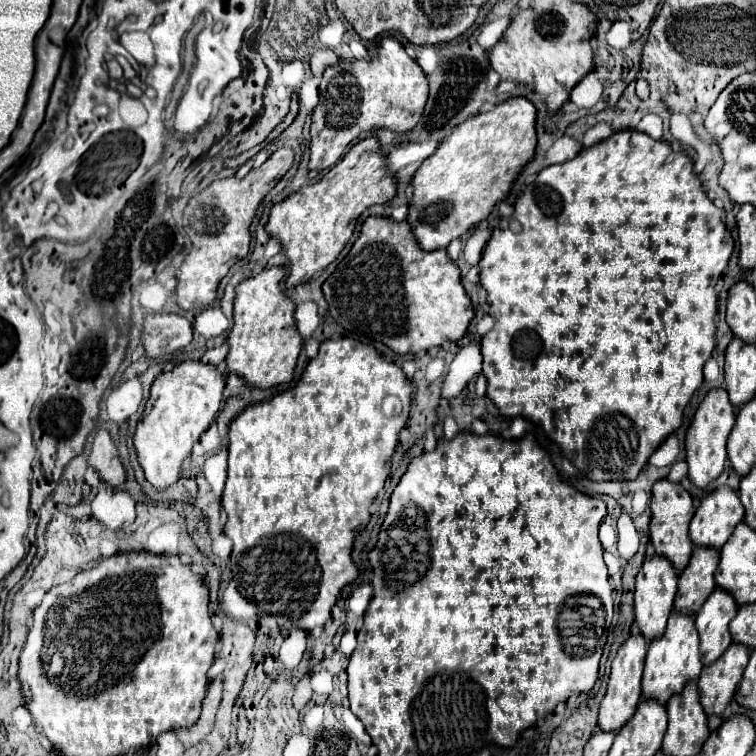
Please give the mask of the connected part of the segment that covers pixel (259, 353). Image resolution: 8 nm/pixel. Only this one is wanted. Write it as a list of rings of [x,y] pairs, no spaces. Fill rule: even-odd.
[[[270,267],[254,277],[248,277],[236,287],[234,327],[228,333],[230,351],[226,363],[230,371],[242,375],[252,387],[268,389],[292,381],[296,361],[302,351],[302,337],[294,321],[296,305],[282,289],[284,279],[284,267]]]

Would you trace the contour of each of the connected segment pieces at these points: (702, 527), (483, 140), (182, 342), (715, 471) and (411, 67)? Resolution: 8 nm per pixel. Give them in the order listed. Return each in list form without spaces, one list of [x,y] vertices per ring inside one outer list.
[[[720,487],[702,499],[692,517],[688,535],[698,547],[722,549],[740,521],[742,503],[738,495],[728,487]]]
[[[510,97],[490,111],[478,113],[458,127],[440,143],[436,153],[428,157],[414,175],[414,197],[410,201],[408,223],[422,249],[434,251],[450,245],[452,239],[458,239],[470,227],[484,221],[494,207],[504,201],[524,167],[534,159],[536,153],[536,107],[526,97]]]
[[[148,315],[142,345],[150,357],[172,355],[192,341],[192,323],[182,315]]]
[[[712,389],[704,401],[700,403],[688,433],[686,433],[686,463],[688,463],[688,479],[700,487],[706,489],[718,475],[722,473],[726,465],[726,439],[734,427],[734,407],[728,401],[726,389]]]
[[[384,37],[368,51],[370,55],[364,59],[338,59],[338,63],[326,67],[322,75],[320,101],[312,113],[310,169],[326,171],[334,167],[360,133],[382,127],[406,133],[422,115],[430,87],[416,59],[412,59],[394,37]]]

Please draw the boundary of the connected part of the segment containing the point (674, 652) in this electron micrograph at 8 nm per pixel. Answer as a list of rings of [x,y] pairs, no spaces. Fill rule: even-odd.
[[[672,611],[664,635],[660,639],[654,639],[648,647],[646,667],[644,667],[644,677],[642,677],[642,697],[654,699],[660,705],[666,705],[668,699],[672,695],[682,693],[682,689],[690,681],[698,681],[700,671],[702,671],[698,643],[700,643],[700,639],[698,639],[698,631],[694,627],[694,617]]]

